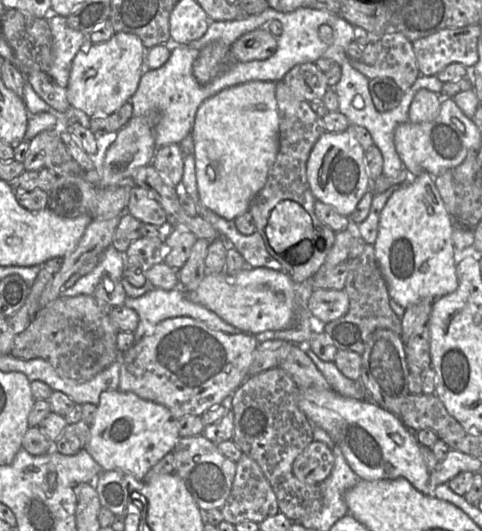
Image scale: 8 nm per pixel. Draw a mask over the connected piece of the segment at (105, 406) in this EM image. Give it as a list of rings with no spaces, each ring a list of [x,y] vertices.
[[[103,391],[85,449],[103,471],[125,471],[142,480],[152,466],[174,450],[181,438],[179,419],[167,407],[132,392]]]

